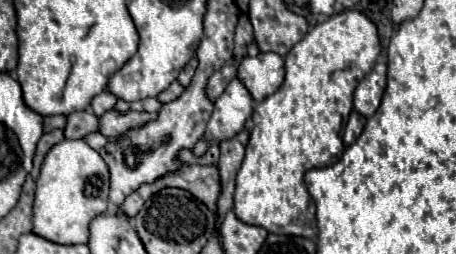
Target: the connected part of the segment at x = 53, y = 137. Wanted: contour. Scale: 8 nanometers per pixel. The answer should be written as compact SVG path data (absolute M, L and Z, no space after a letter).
M50 130L50 132L46 132L46 134L40 138L40 142L38 142L36 156L34 156L34 168L40 168L44 156L48 154L48 150L50 150L54 144L62 142L62 140L64 140L64 132L62 132L62 130Z

